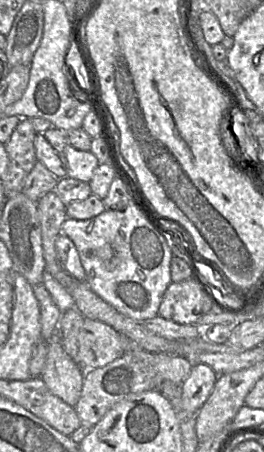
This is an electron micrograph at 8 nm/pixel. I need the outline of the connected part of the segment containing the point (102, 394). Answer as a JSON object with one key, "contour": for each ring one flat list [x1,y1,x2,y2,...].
{"contour":[[146,350,124,352,114,361,97,369,87,370,83,377,80,398,73,407,81,424,93,427,119,401,130,394,159,391,164,380,182,384,189,376,192,364,184,357,166,353,150,353]]}

